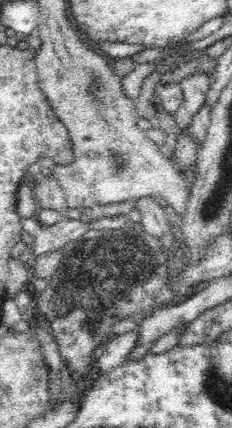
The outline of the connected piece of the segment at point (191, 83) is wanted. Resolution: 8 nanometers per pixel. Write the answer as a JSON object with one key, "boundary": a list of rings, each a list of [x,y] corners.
{"boundary":[[[198,72],[181,80],[183,90],[183,103],[171,116],[182,131],[187,130],[192,117],[205,103],[207,90],[210,88],[210,77],[208,73]]]}

